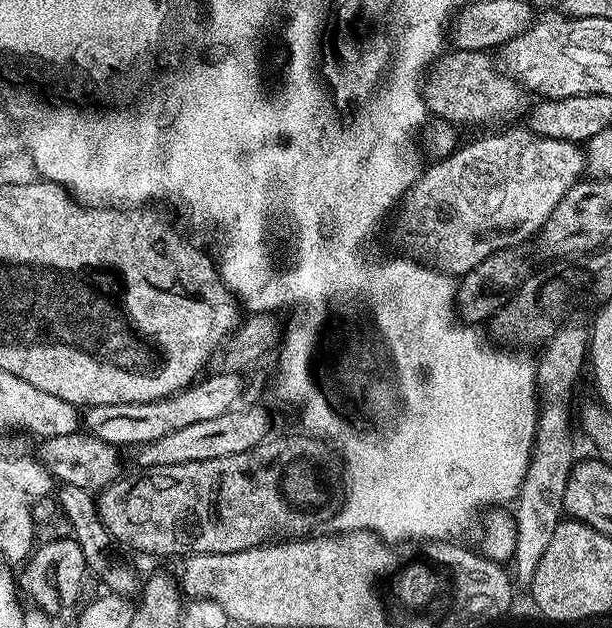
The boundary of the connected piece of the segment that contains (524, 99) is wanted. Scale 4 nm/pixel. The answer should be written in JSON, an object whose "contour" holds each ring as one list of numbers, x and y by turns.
{"contour":[[456,48,451,52,444,53,435,61,423,83,423,99,436,119,450,122,456,128,499,128,528,113,532,95,502,69,496,59,494,62,490,53]]}

